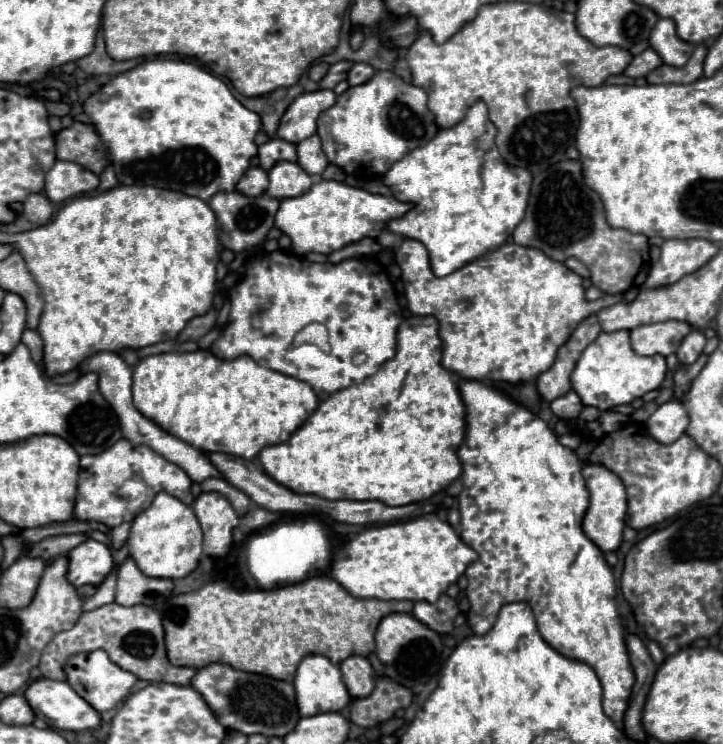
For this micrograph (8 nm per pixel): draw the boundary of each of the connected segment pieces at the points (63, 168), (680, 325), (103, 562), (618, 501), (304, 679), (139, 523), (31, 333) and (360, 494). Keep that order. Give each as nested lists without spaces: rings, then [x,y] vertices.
[[[57,160],[45,176],[45,194],[51,202],[63,202],[71,196],[93,192],[99,186],[99,176],[75,162]]]
[[[667,320],[659,324],[645,324],[631,330],[631,346],[641,356],[669,356],[677,352],[681,340],[691,332],[687,322]]]
[[[85,540],[67,554],[67,580],[73,586],[95,584],[99,586],[113,568],[111,548],[97,540]]]
[[[587,464],[583,466],[583,478],[589,490],[589,508],[583,518],[583,532],[603,550],[617,550],[621,544],[621,534],[625,528],[625,514],[627,514],[627,492],[623,480],[615,476],[609,468],[603,468],[601,464]]]
[[[311,654],[299,664],[295,674],[295,692],[301,716],[341,712],[351,700],[339,666],[319,654]]]
[[[159,492],[151,506],[133,520],[127,546],[131,558],[139,564],[141,572],[147,572],[147,576],[183,578],[197,568],[201,558],[201,528],[191,506],[167,492]]]
[[[27,328],[27,330],[23,332],[23,336],[21,336],[21,342],[27,344],[27,348],[31,350],[33,360],[43,368],[43,342],[41,342],[41,336],[39,336],[35,330]]]
[[[409,316],[399,326],[395,356],[391,360],[387,360],[365,382],[353,384],[349,388],[343,388],[343,390],[335,392],[333,396],[329,396],[325,402],[321,402],[319,408],[309,416],[309,420],[293,434],[291,440],[283,442],[283,444],[275,444],[275,446],[263,448],[263,452],[259,452],[261,468],[273,480],[283,484],[285,488],[291,488],[293,492],[299,492],[299,494],[315,494],[315,496],[325,498],[325,500],[343,500],[343,498],[347,498],[347,500],[379,500],[383,504],[387,504],[387,506],[407,506],[407,504],[429,500],[433,494],[445,490],[463,472],[463,466],[461,466],[461,462],[457,458],[457,450],[459,450],[459,446],[465,440],[465,414],[467,412],[465,412],[465,404],[461,400],[461,392],[459,392],[459,386],[457,386],[453,374],[441,366],[441,356],[443,356],[443,342],[439,338],[439,324],[437,324],[437,320],[433,316]]]

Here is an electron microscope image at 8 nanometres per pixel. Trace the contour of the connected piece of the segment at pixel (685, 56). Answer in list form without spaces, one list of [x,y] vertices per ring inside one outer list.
[[[661,18],[659,24],[655,24],[651,36],[649,36],[649,46],[659,52],[661,60],[669,66],[683,66],[687,64],[693,44],[683,42],[675,34],[675,22],[669,18]]]

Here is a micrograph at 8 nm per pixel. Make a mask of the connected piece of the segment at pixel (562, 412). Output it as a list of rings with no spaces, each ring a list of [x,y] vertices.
[[[569,390],[565,396],[555,398],[555,400],[551,402],[551,410],[553,410],[553,414],[555,414],[557,418],[567,420],[567,418],[579,416],[579,412],[583,410],[583,404],[581,404],[579,396],[577,396],[573,390]]]

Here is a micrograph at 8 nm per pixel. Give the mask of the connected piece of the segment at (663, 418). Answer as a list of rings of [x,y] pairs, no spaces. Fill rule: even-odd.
[[[671,400],[653,412],[645,426],[657,442],[673,444],[687,430],[687,412],[681,402]]]

